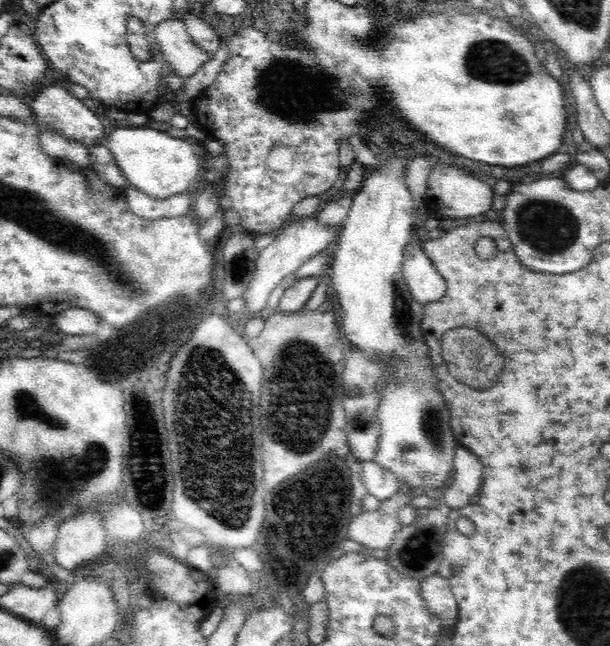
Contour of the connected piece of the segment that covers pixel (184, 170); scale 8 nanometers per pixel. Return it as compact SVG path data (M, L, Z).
M120 128L112 134L103 144L109 148L115 163L119 166L122 174L126 176L132 187L157 199L168 198L175 194L191 192L192 182L202 166L198 154L200 145L194 146L189 143L182 134L164 134L152 128Z

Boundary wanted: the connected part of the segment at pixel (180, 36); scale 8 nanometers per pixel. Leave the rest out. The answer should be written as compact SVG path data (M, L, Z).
M168 18L154 28L156 44L170 63L173 72L189 77L198 72L212 55L192 41L182 18Z

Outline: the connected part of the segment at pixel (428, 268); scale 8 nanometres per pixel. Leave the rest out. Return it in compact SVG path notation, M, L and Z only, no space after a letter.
M410 243L405 249L402 273L412 296L422 306L440 300L448 291L444 277L434 269L422 244Z

